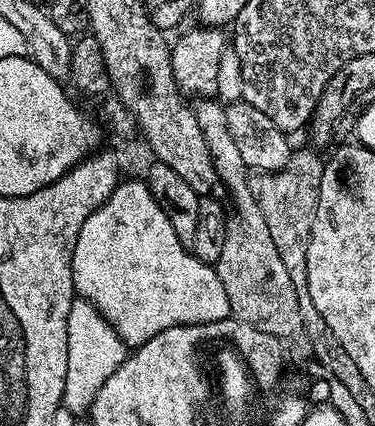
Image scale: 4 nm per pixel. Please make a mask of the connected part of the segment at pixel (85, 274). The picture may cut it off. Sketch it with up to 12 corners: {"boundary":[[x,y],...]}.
{"boundary":[[142,178],[73,245],[76,296],[131,349],[196,322],[205,265]]}

